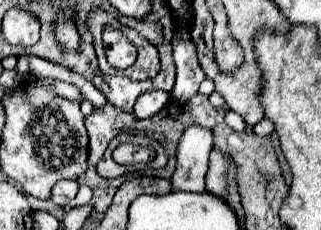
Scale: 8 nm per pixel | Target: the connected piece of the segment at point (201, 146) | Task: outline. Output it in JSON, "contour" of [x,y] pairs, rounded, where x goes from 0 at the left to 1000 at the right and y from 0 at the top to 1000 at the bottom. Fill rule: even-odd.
{"contour":[[[589,548],[558,609],[551,739],[533,765],[539,835],[632,835],[651,670],[664,652],[664,583],[626,548]]]}

